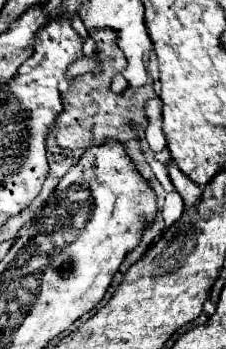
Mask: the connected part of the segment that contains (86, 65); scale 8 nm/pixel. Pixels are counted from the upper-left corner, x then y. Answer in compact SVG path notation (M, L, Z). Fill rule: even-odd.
M81 58L81 60L75 60L69 70L67 70L67 78L73 78L73 76L79 76L79 74L85 74L89 70L93 70L97 66L97 62L93 58Z

